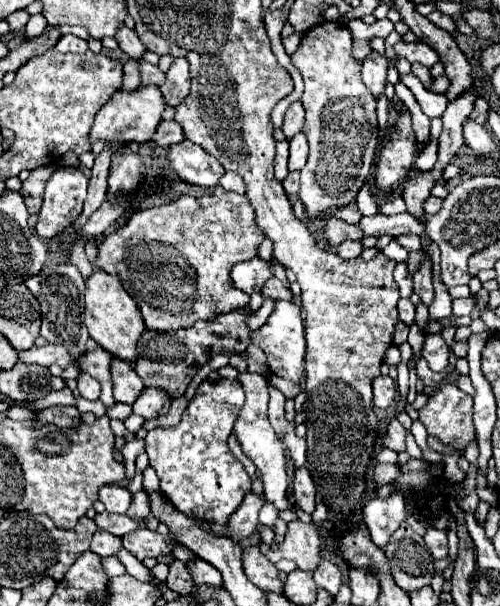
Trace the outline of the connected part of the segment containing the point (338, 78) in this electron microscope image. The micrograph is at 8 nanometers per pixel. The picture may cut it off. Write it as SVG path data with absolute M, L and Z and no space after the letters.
M323 21L303 35L299 49L291 55L291 63L297 67L297 71L303 77L303 83L305 83L305 93L303 93L301 103L305 107L303 133L309 139L309 159L301 171L299 199L305 205L307 217L311 217L311 219L319 217L327 209L343 207L343 205L355 201L359 189L365 185L365 181L371 175L375 147L379 145L375 97L361 81L361 71L359 71L361 61L357 61L351 55L351 39L353 39L351 31L347 29L345 23Z

